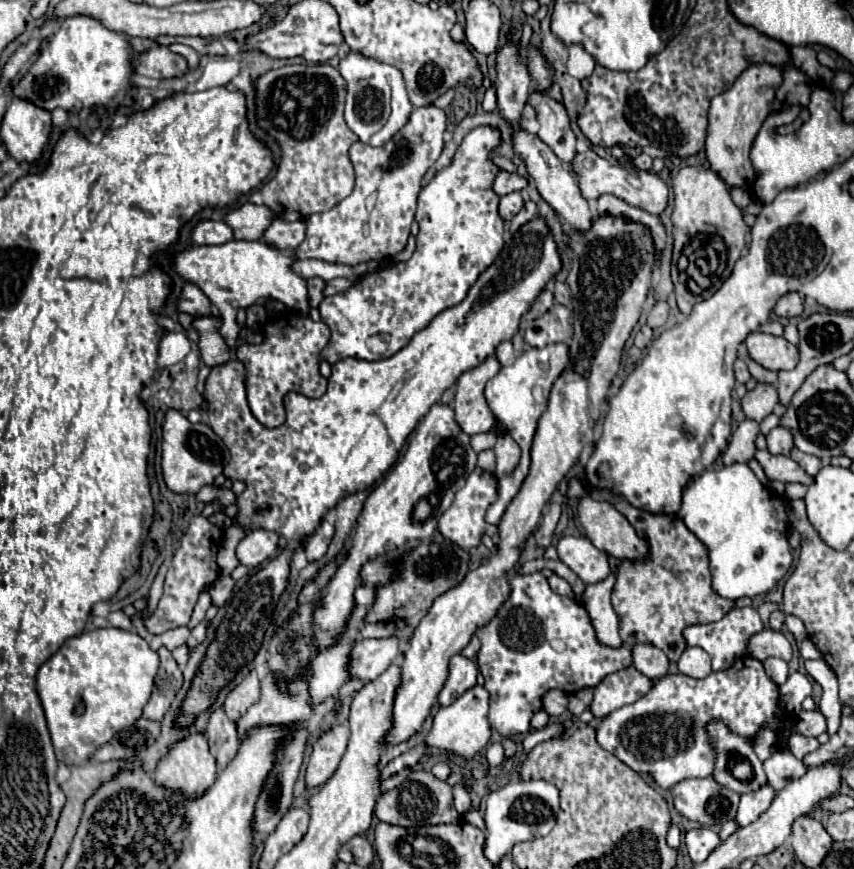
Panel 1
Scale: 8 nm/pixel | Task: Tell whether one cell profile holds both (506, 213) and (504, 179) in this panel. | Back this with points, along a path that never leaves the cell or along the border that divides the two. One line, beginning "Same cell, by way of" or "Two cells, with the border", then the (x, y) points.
Two cells, with the border (501, 197), (505, 196), (506, 194), (511, 194), (512, 192), (522, 192)

